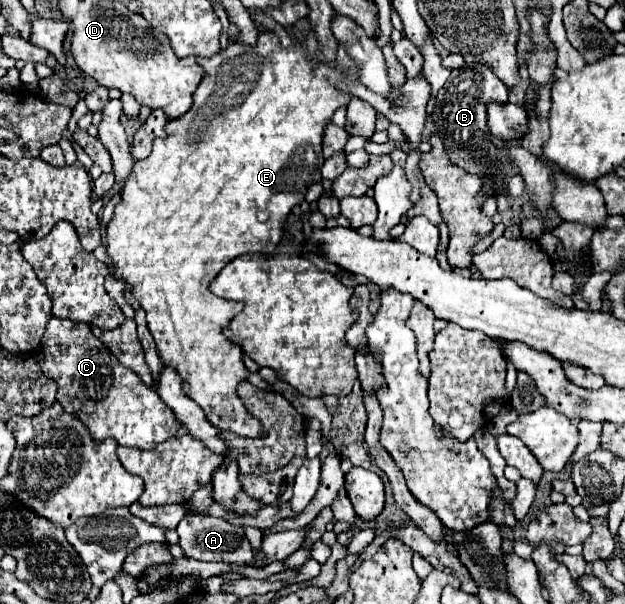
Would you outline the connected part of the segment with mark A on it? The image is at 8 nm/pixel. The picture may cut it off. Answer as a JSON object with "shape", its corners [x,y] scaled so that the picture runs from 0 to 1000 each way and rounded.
{"shape":[[[298,851],[282,877],[288,884],[285,901],[294,911],[298,924],[310,924],[323,930],[381,930],[381,934],[406,930],[406,914],[397,891],[390,887],[390,874],[378,874],[355,858]]]}

